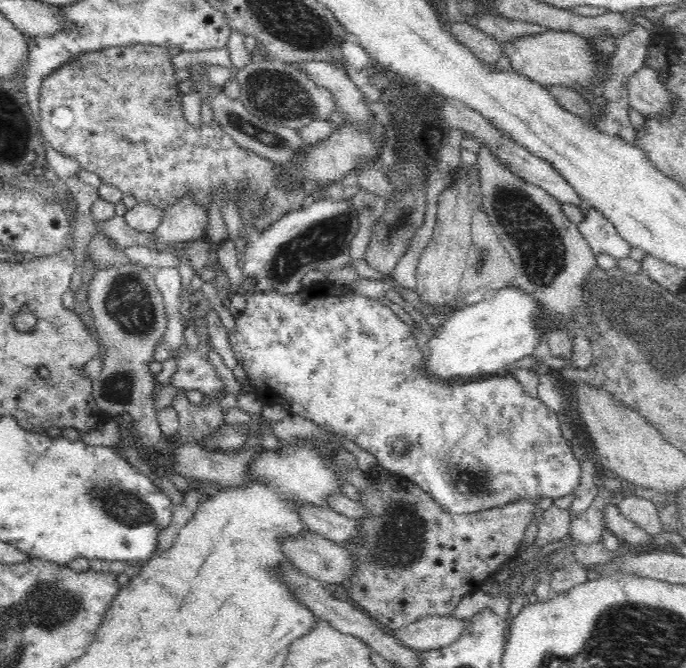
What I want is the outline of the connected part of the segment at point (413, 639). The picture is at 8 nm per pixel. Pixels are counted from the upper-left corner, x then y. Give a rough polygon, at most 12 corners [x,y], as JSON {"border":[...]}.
{"border":[[452,613],[390,631],[420,652],[450,646],[470,626]]}

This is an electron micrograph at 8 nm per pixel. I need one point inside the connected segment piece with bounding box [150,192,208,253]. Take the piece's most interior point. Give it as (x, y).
(186, 221)

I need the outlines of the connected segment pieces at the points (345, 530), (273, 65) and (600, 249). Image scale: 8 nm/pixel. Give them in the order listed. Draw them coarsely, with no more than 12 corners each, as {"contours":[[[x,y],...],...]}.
{"contours":[[[299,505],[307,529],[342,546],[363,528],[332,508]],[[297,65],[238,70],[238,102],[268,124],[328,120],[332,92]],[[601,212],[587,213],[577,227],[595,256],[628,258],[632,246]]]}

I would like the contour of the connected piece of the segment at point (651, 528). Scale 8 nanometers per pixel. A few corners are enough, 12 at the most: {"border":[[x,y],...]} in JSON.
{"border":[[624,497],[624,517],[652,536],[666,531],[649,497]]}

